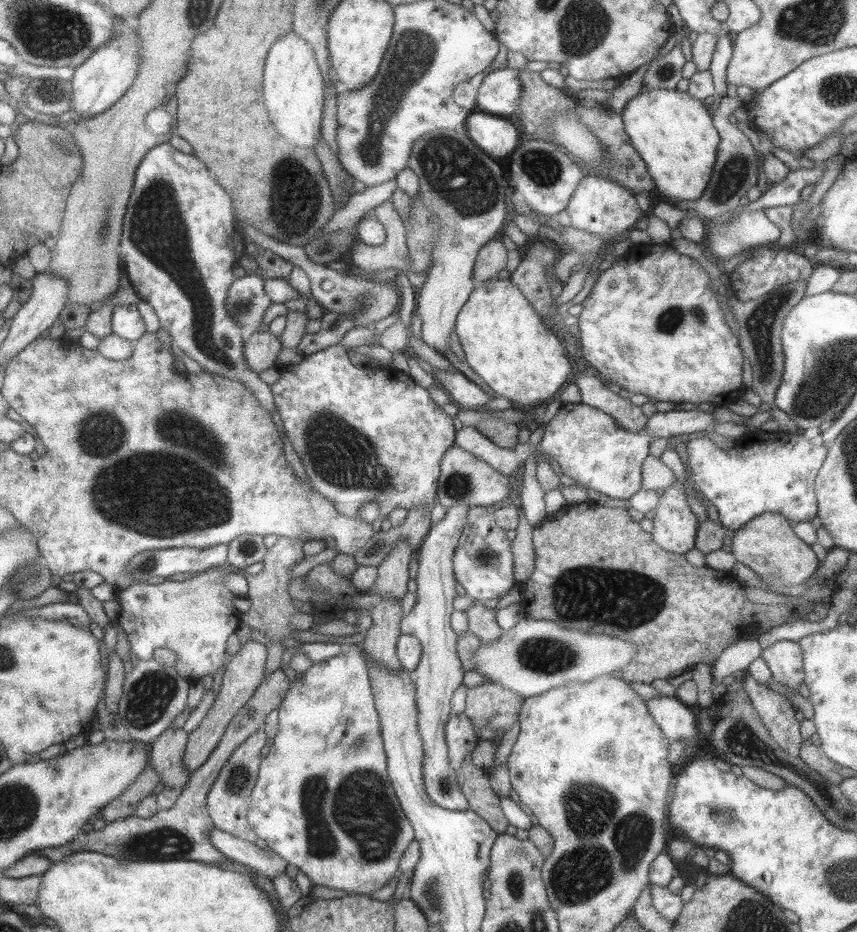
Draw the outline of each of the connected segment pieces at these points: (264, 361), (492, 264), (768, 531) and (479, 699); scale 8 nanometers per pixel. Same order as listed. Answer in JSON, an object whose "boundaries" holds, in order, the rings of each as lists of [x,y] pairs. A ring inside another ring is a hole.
{"boundaries":[[[[256,331],[245,340],[243,353],[249,369],[259,374],[275,364],[282,348],[277,336],[268,331]]],[[[501,240],[487,242],[480,250],[474,263],[472,278],[476,282],[496,278],[498,272],[506,268],[508,249]]],[[[774,512],[760,514],[736,530],[731,547],[735,560],[760,575],[768,590],[772,592],[783,586],[802,584],[820,566],[818,557],[814,550],[810,549],[810,545],[794,534],[793,524]]],[[[489,678],[479,685],[470,685],[463,712],[473,726],[487,730],[510,730],[519,722],[523,696]]]]}

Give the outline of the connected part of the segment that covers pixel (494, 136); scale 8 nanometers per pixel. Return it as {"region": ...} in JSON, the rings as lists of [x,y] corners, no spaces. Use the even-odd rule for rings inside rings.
{"region":[[[476,112],[467,118],[466,130],[467,136],[494,158],[509,157],[520,144],[520,132],[512,122],[486,112]]]}

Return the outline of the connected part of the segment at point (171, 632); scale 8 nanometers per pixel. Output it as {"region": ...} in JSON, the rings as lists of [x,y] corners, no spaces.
{"region":[[[226,566],[212,568],[184,581],[165,579],[162,583],[133,582],[128,588],[118,591],[117,601],[121,606],[118,621],[122,630],[128,637],[131,652],[134,652],[139,660],[150,660],[153,652],[160,647],[169,648],[179,656],[176,663],[176,670],[184,678],[193,681],[201,679],[203,676],[214,676],[222,667],[226,654],[226,640],[234,634],[241,625],[241,612],[234,607],[236,595],[227,587],[225,576],[230,571]]]}

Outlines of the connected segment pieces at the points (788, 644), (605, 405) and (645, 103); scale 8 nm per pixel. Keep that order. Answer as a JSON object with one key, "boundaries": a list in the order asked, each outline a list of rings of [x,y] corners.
{"boundaries":[[[[798,641],[775,642],[761,652],[761,657],[767,662],[773,679],[785,684],[796,694],[800,684],[805,682],[803,650]]],[[[587,372],[581,374],[576,378],[576,382],[580,391],[580,400],[582,404],[592,406],[605,412],[616,419],[616,422],[622,427],[628,430],[628,432],[640,432],[648,424],[649,418],[644,415],[641,406],[633,404],[630,399],[612,392],[607,383],[602,378],[596,378],[596,376],[590,376]]],[[[643,88],[640,94],[626,103],[620,115],[632,146],[647,164],[647,169],[661,194],[678,201],[695,201],[705,191],[708,181],[713,175],[721,140],[717,128],[713,125],[710,108],[701,100],[694,98],[688,91]]]]}

